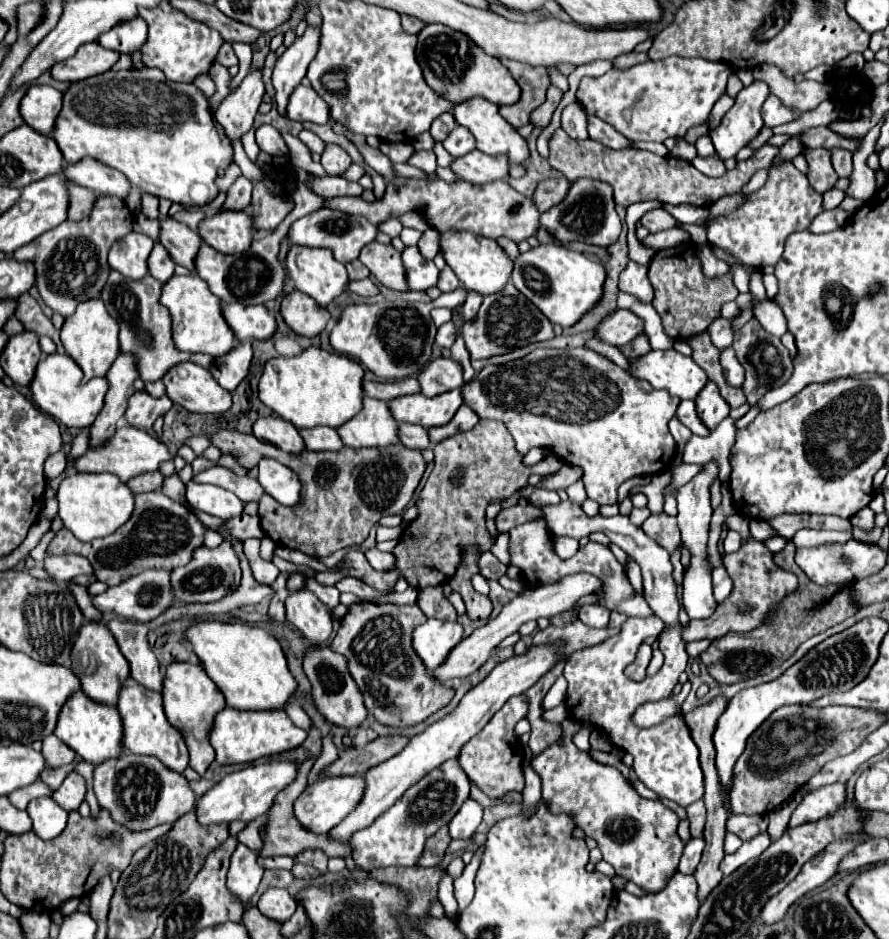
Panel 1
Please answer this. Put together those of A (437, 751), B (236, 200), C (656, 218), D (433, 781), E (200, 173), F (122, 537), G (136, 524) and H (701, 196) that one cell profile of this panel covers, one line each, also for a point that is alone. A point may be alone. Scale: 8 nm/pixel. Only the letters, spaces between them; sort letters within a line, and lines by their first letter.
A
B
C
D
E
F G
H

